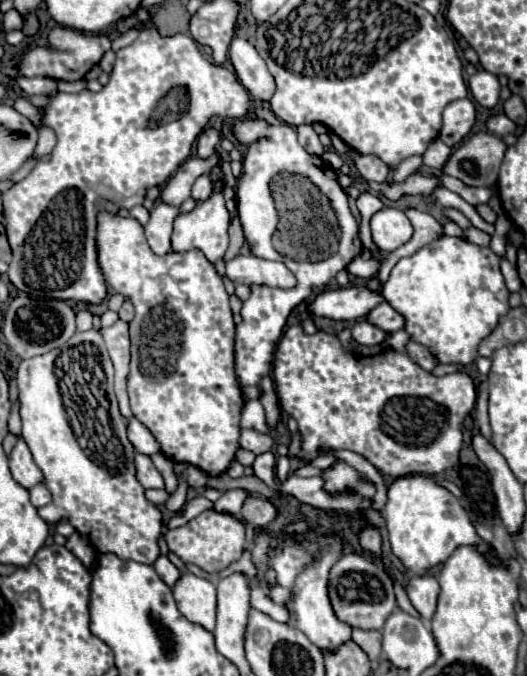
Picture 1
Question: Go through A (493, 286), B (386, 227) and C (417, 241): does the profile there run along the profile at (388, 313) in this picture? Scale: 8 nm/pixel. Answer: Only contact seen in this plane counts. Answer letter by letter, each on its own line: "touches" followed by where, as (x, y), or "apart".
A: touches (395, 312)
B: apart
C: apart

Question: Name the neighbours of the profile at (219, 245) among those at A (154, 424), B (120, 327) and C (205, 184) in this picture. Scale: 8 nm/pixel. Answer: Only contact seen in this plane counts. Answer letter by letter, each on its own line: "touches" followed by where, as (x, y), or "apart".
A: touches (197, 250)
B: apart
C: touches (208, 196)

